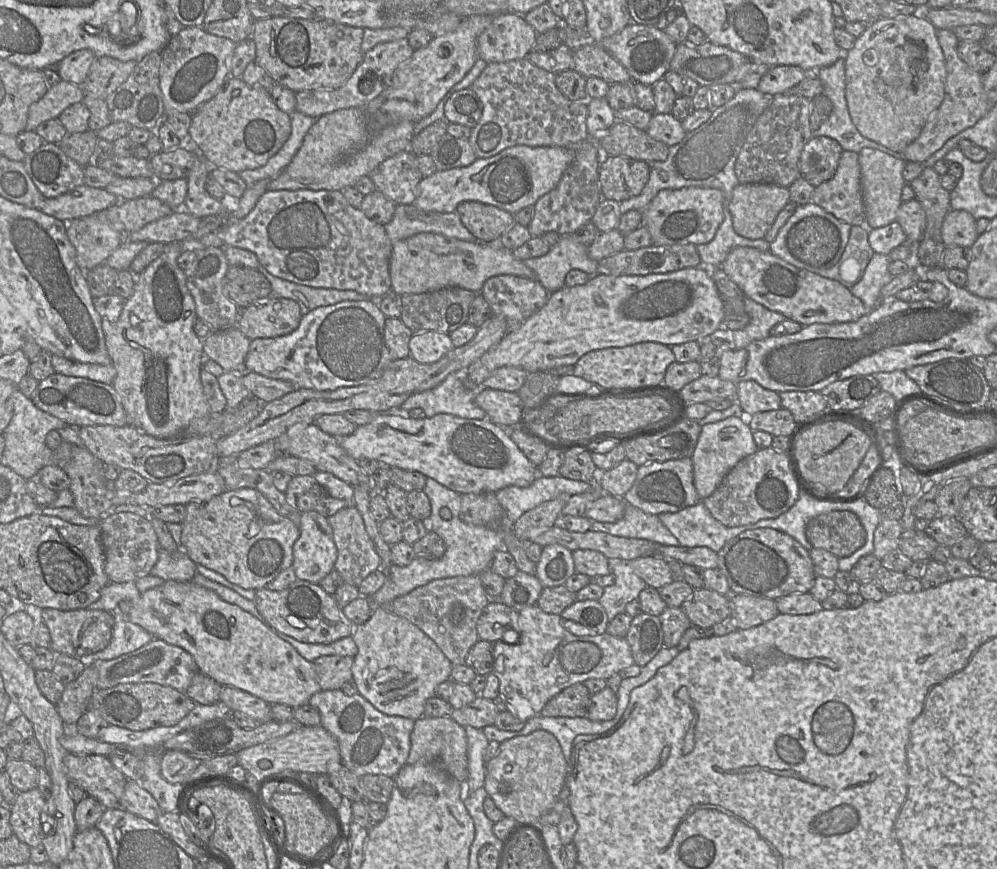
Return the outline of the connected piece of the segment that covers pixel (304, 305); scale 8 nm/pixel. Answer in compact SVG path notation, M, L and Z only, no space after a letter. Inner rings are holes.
M261 265L256 270L270 282L272 296L279 296L295 301L299 305L302 316L321 306L329 306L343 301L362 301L369 299L367 296L353 290L313 288L289 282L273 276Z

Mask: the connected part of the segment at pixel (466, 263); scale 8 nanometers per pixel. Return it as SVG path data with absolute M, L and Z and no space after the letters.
M423 232L392 244L390 257L391 292L397 295L421 294L443 288L459 287L474 293L481 293L482 287L489 278L497 275L511 274L528 279L536 279L535 272L527 267L523 260L514 257L513 250L498 244L467 242L437 233Z

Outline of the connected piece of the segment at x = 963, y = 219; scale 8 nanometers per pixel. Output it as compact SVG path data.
M951 209L945 216L941 235L946 247L968 247L976 241L976 219L965 210Z

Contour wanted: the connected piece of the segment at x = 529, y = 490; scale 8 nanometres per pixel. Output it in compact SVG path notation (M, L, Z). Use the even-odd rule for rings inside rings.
M538 474L528 487L508 486L495 496L508 517L515 522L525 512L561 494L580 494L593 488L593 482L576 481L560 475L545 477Z

